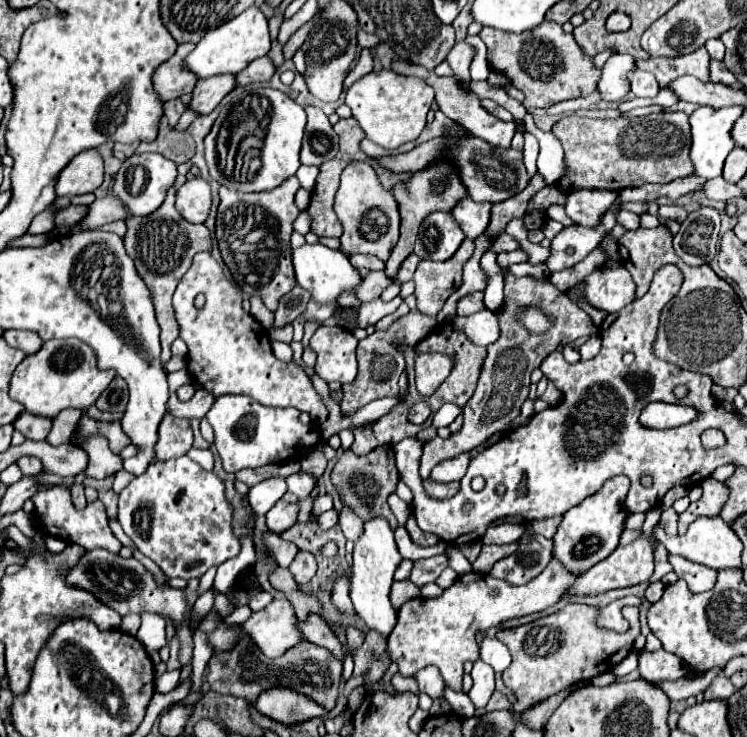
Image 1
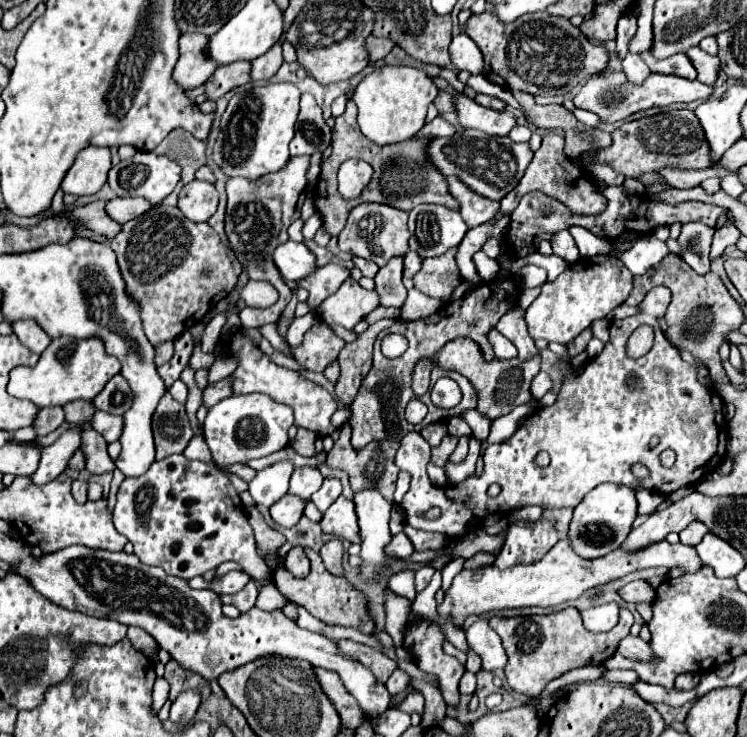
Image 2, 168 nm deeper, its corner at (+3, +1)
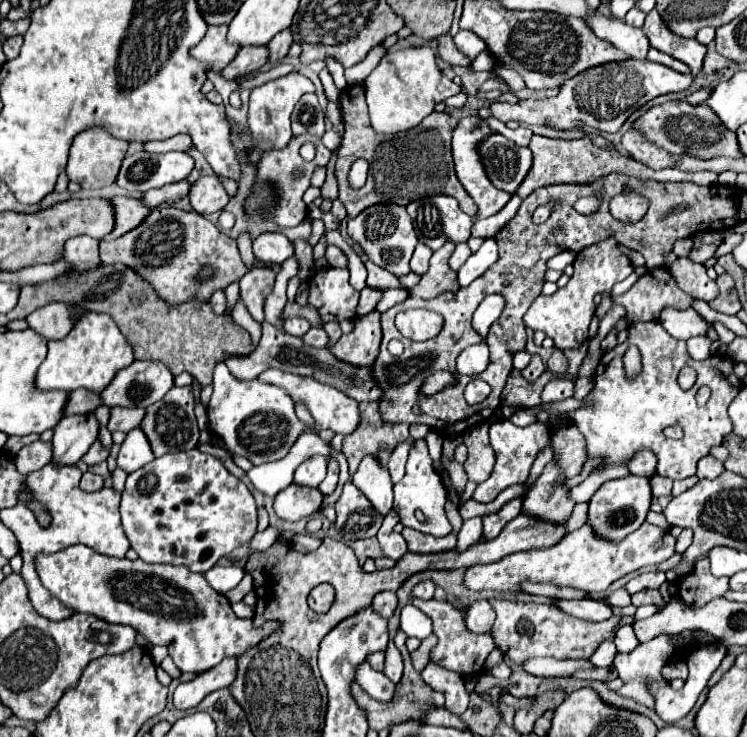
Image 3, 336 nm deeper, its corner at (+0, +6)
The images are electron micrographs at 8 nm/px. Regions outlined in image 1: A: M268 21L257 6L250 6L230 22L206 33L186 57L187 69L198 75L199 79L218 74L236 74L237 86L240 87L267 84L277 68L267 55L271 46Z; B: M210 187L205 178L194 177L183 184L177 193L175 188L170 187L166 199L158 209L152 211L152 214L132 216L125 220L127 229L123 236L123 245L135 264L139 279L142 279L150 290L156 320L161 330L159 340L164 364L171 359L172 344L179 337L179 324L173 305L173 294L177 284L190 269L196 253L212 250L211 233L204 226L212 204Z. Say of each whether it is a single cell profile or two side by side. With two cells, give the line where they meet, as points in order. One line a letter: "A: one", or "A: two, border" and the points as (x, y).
A: two, border (266, 55), (252, 60), (237, 75)
B: two, border (175, 193), (175, 209), (187, 221), (203, 224)

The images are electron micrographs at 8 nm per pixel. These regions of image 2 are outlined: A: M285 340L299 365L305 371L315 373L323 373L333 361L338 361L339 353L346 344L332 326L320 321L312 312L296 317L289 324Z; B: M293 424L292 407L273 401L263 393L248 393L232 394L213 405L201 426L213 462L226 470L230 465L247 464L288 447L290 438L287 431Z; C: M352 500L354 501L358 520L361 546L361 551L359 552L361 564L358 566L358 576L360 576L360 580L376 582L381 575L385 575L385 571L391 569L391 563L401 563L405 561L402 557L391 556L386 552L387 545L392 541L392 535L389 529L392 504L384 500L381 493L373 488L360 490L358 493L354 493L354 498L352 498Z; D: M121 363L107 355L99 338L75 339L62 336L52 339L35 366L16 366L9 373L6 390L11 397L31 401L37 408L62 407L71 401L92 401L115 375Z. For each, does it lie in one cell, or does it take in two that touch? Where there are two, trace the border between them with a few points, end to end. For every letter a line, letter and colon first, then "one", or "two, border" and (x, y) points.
A: two, border (320, 321), (313, 324), (304, 333), (299, 346), (291, 348)
B: one
C: one
D: one

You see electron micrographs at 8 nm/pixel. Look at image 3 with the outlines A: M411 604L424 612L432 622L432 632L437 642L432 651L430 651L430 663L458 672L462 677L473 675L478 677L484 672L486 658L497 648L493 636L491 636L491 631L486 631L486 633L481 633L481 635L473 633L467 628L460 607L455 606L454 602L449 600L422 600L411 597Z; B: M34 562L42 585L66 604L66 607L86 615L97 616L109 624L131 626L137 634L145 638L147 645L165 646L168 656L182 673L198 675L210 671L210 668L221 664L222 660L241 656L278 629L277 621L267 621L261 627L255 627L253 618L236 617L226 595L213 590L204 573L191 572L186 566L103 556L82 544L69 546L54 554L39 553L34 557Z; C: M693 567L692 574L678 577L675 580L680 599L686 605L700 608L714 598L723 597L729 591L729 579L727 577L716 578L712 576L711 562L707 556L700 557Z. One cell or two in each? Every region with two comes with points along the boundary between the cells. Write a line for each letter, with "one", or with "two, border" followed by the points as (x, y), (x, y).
A: one
B: one
C: one

